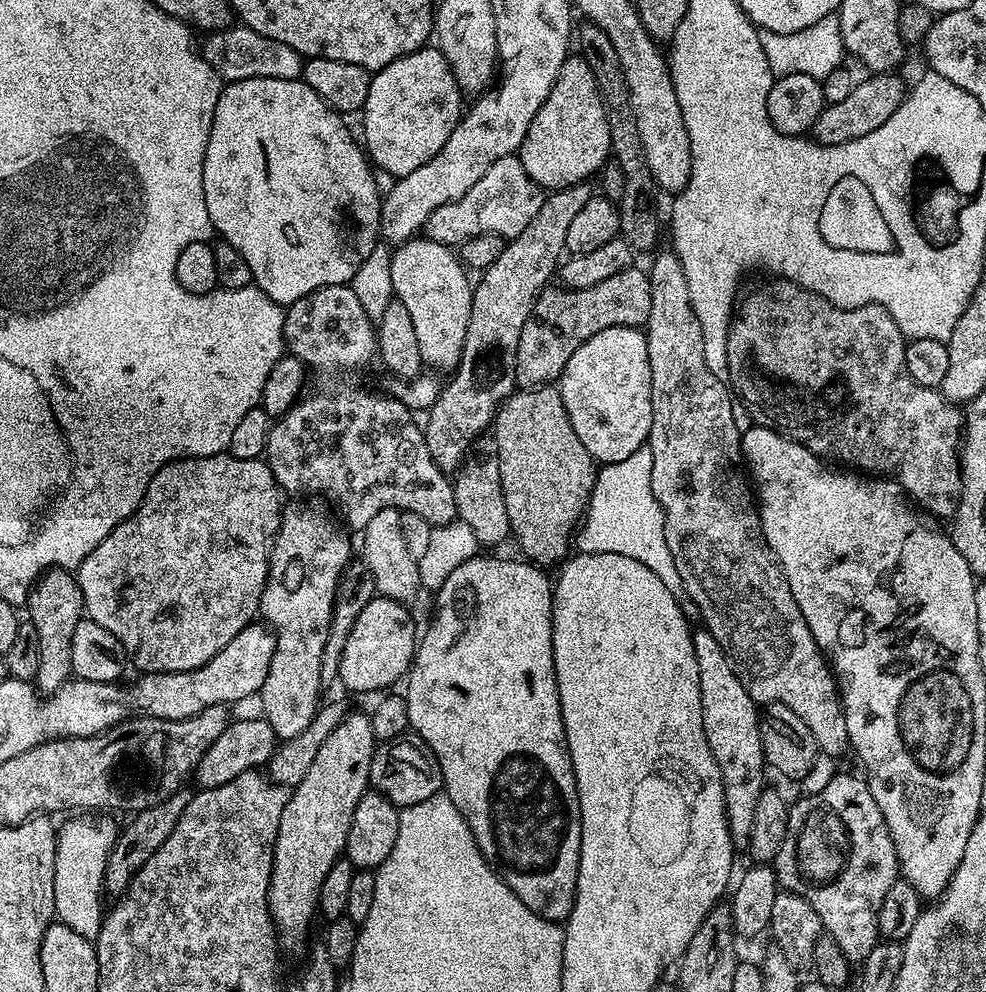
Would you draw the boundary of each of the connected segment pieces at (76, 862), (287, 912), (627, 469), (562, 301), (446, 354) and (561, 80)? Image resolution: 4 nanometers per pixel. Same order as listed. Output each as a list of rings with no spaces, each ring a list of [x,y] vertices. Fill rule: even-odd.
[[[76,814],[73,820],[59,825],[56,834],[56,853],[54,854],[54,910],[55,919],[59,923],[70,926],[74,934],[82,934],[82,938],[96,941],[100,933],[100,923],[106,915],[106,892],[104,887],[104,871],[112,848],[116,844],[118,824],[111,820],[108,814]]]
[[[349,711],[344,720],[330,730],[326,742],[318,746],[318,754],[310,770],[306,770],[306,778],[291,789],[278,826],[268,888],[272,924],[285,949],[302,943],[308,936],[312,919],[317,919],[322,882],[330,866],[345,855],[354,810],[358,810],[358,802],[369,791],[370,762],[377,743],[371,715]]]
[[[645,446],[634,450],[630,458],[603,465],[597,471],[574,544],[580,552],[626,554],[628,560],[650,566],[650,570],[654,570],[654,574],[658,574],[658,579],[666,585],[666,590],[680,594],[684,592],[682,574],[678,574],[674,554],[670,554],[670,546],[666,546],[664,508],[658,498],[654,498],[654,490],[650,486],[651,465],[652,451]]]
[[[629,266],[598,286],[563,290],[545,287],[536,297],[531,314],[518,339],[516,383],[521,389],[539,388],[559,381],[570,354],[594,334],[611,328],[640,328],[650,318],[650,282],[642,267]]]
[[[413,238],[399,245],[391,253],[390,282],[395,299],[401,300],[410,313],[410,322],[414,322],[414,330],[418,337],[418,350],[422,354],[422,362],[437,373],[451,373],[459,366],[463,342],[466,340],[467,326],[470,323],[473,281],[468,281],[469,269],[460,263],[459,255],[449,245],[439,244],[427,238]]]
[[[569,55],[568,60],[562,62],[562,70],[558,70],[558,78],[554,78],[554,86],[550,94],[546,94],[546,102],[542,102],[538,114],[534,114],[534,122],[530,122],[530,130],[526,130],[526,138],[518,153],[522,166],[526,174],[530,174],[532,181],[539,184],[541,189],[569,188],[595,177],[608,163],[611,150],[610,126],[606,122],[606,110],[598,94],[598,82],[594,82],[594,74],[581,56]]]

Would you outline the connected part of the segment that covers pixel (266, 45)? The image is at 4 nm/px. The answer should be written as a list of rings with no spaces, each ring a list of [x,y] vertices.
[[[229,26],[222,32],[213,32],[203,41],[202,51],[206,62],[218,73],[221,81],[231,82],[242,78],[286,78],[287,80],[299,80],[304,74],[305,57],[298,54],[298,50],[290,50],[286,42],[274,42],[274,38],[266,38],[254,30],[243,26]]]

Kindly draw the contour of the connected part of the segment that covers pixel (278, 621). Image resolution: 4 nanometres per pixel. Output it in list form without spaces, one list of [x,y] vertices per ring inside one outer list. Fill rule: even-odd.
[[[312,508],[283,509],[276,537],[272,539],[272,553],[268,559],[268,577],[262,590],[259,615],[263,623],[276,635],[274,658],[270,658],[270,670],[266,670],[266,682],[262,682],[258,701],[264,707],[263,719],[270,722],[274,734],[281,741],[298,738],[316,714],[322,703],[320,675],[322,674],[322,649],[326,647],[326,634],[330,634],[332,607],[340,576],[348,567],[352,556],[352,544],[336,528],[328,525],[324,512]]]

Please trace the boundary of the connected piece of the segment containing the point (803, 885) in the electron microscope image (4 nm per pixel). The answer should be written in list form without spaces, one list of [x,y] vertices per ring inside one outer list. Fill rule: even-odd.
[[[838,774],[834,778],[830,778],[830,783],[828,783],[823,790],[818,790],[818,794],[814,794],[813,796],[801,795],[800,799],[795,801],[795,803],[793,803],[788,809],[786,838],[782,842],[782,850],[778,850],[778,854],[776,855],[774,869],[776,871],[776,878],[779,887],[783,889],[783,891],[798,894],[802,898],[806,898],[806,902],[810,902],[810,906],[814,906],[814,914],[818,914],[821,929],[823,929],[827,935],[832,936],[834,938],[834,942],[838,942],[838,946],[842,946],[842,954],[846,954],[848,961],[863,962],[866,958],[866,954],[870,954],[870,950],[874,950],[874,946],[878,942],[876,911],[882,906],[882,898],[886,898],[886,890],[890,890],[890,886],[894,886],[894,882],[900,876],[900,859],[896,857],[894,842],[890,838],[890,830],[882,818],[882,810],[878,810],[878,802],[874,802],[874,798],[870,794],[867,783],[865,783],[861,777],[859,780],[856,776],[844,776],[844,774]],[[814,818],[834,818],[834,820],[836,820],[836,824],[840,824],[842,834],[844,834],[842,858],[840,858],[838,868],[836,868],[832,874],[820,874],[820,872],[824,872],[824,866],[818,866],[818,864],[824,864],[824,862],[826,862],[826,858],[816,858],[816,856],[828,856],[828,854],[812,854],[812,824],[814,824]]]

